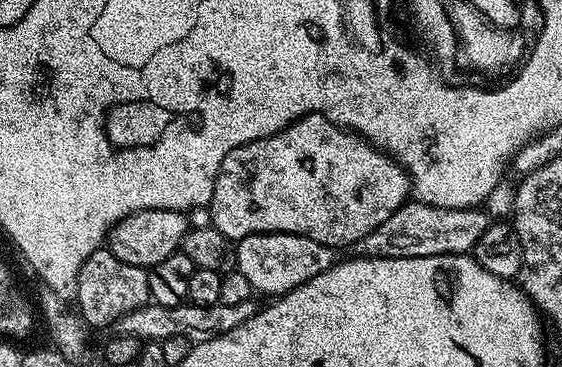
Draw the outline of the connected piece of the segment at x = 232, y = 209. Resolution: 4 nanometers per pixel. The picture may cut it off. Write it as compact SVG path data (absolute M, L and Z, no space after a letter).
M308 113L305 117L298 118L292 125L286 126L281 133L275 133L266 139L251 141L234 151L230 151L230 155L226 155L226 159L222 159L222 167L216 176L216 190L212 196L210 210L215 229L223 237L229 239L239 239L252 233L290 232L294 235L309 236L310 239L317 240L320 244L333 247L341 247L340 245L349 247L356 240L362 239L363 236L368 235L386 219L389 219L390 215L398 211L409 200L409 197L410 178L407 169L403 165L399 165L395 159L377 149L375 145L371 145L363 137L330 123L321 113Z

